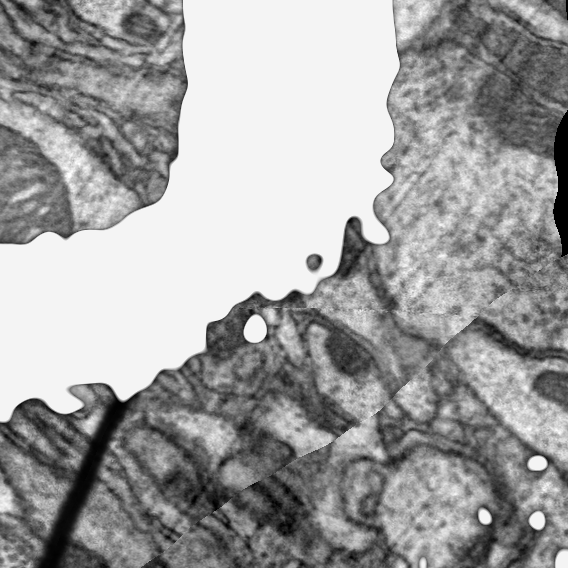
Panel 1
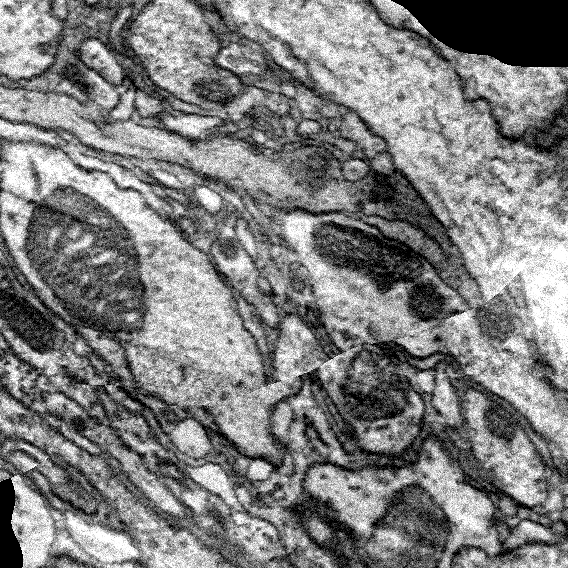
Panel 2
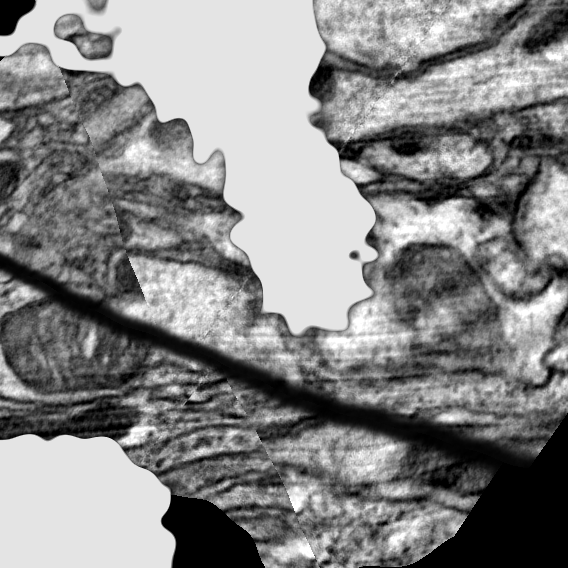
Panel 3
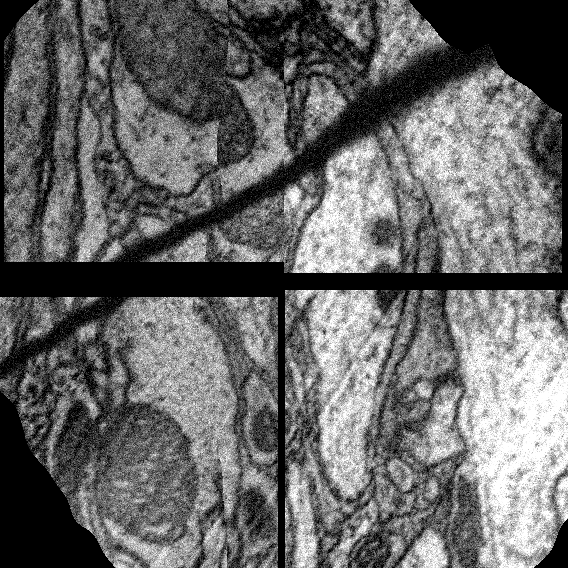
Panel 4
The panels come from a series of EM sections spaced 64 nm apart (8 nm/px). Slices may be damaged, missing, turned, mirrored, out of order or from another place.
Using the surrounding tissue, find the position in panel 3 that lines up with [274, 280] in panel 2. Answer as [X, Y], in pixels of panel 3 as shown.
[165, 208]

